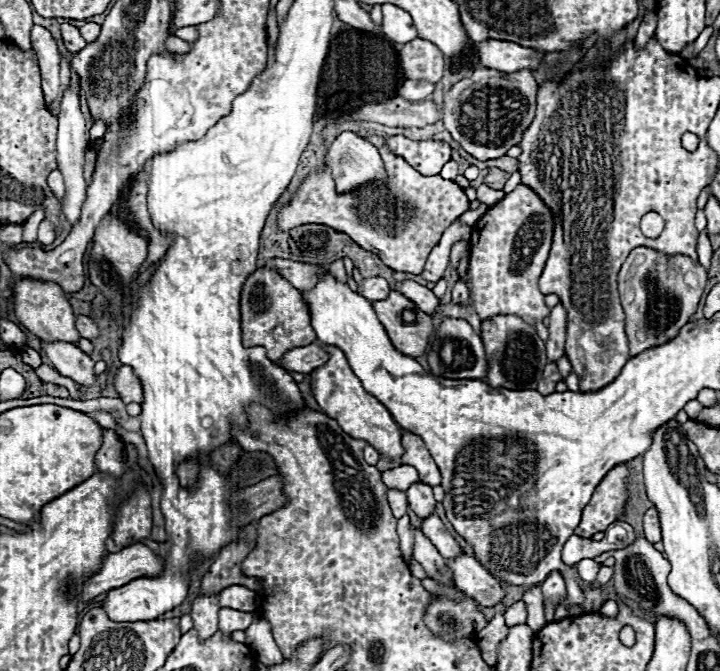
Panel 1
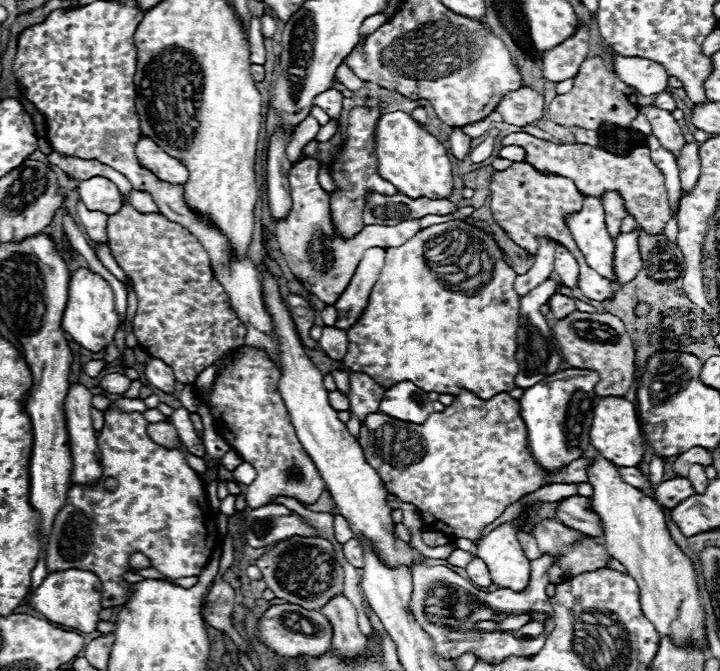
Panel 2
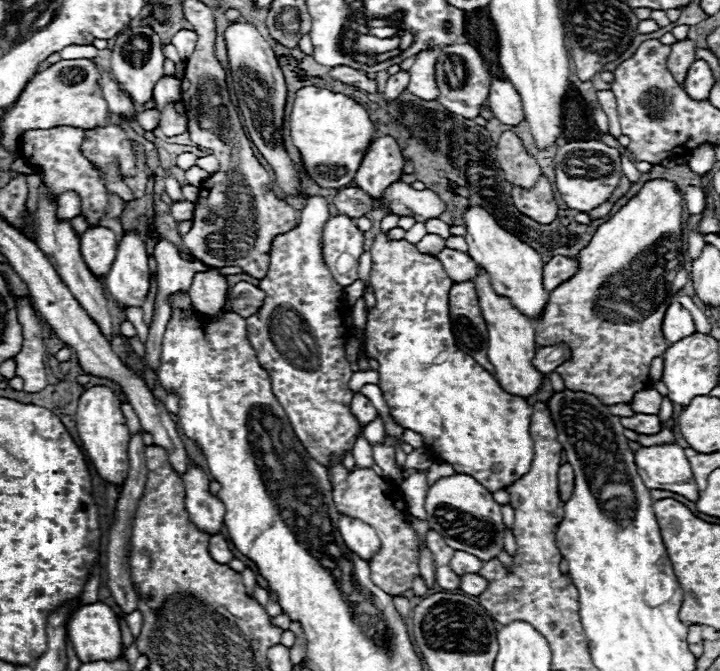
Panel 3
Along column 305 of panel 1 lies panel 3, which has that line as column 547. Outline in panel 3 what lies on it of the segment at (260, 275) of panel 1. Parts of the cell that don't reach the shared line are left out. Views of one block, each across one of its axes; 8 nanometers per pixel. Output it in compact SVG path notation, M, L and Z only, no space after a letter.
M656 178L656 180L648 180L644 182L644 186L640 188L640 192L636 196L632 196L614 216L610 216L608 222L600 224L598 230L594 232L592 240L580 250L580 254L576 256L576 260L580 260L580 272L576 272L576 276L572 276L572 280L566 280L564 284L560 284L560 288L552 290L550 296L548 296L548 302L544 306L544 312L532 320L534 324L534 330L536 330L536 344L538 346L556 346L556 344L566 344L572 352L570 352L570 360L566 360L564 364L560 364L556 368L556 372L562 376L564 384L570 388L570 390L582 390L582 392L590 392L594 396L600 398L602 404L620 404L620 402L632 402L632 396L638 392L638 390L644 390L648 388L650 384L650 364L654 358L662 356L666 352L666 348L670 346L670 342L664 338L662 334L662 320L664 320L664 312L666 308L672 304L672 298L678 290L684 288L684 284L688 282L688 272L684 270L684 242L682 242L682 230L684 230L684 194L682 190L674 184L674 182L668 182L668 180L662 180L662 178Z

